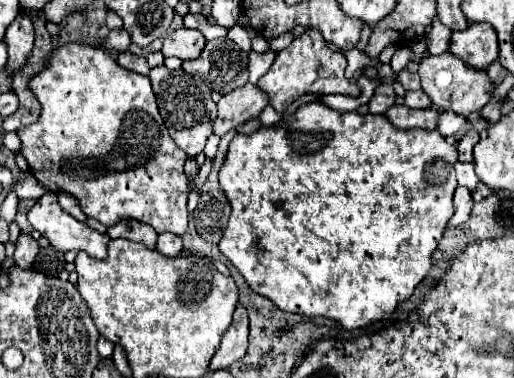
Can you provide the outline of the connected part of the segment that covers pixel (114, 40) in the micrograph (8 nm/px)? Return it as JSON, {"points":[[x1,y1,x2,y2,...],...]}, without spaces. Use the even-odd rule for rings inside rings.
{"points":[[119,28,119,30,111,30,111,34,107,38,107,44,105,44,105,50,109,50,109,52,125,52,129,44,131,44,131,38,127,36,127,32,123,28]]}

